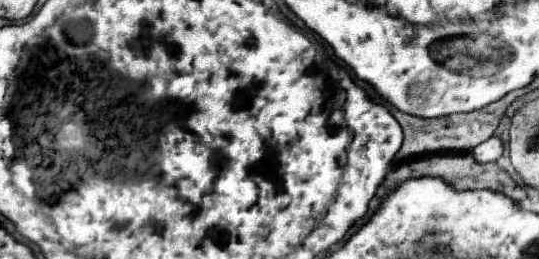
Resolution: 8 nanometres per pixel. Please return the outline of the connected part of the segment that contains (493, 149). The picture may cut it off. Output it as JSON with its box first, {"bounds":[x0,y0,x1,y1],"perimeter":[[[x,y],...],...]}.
{"bounds":[472,138,502,164],"perimeter":[[[488,138],[484,140],[482,144],[478,144],[474,150],[472,150],[472,156],[476,162],[480,164],[486,164],[486,162],[496,162],[500,156],[502,156],[502,140],[500,138]]]}

